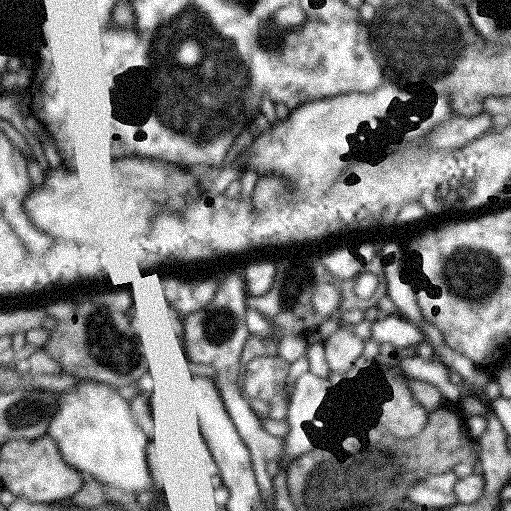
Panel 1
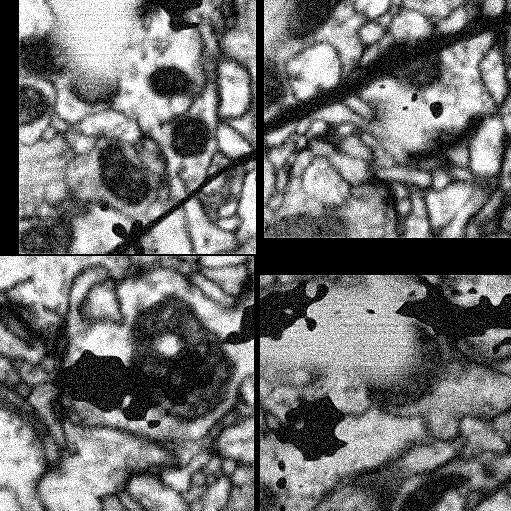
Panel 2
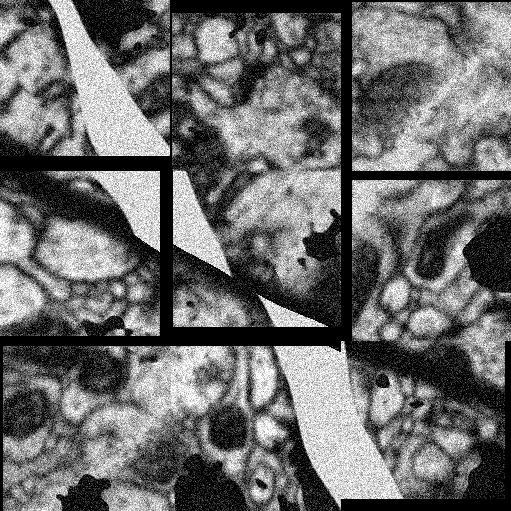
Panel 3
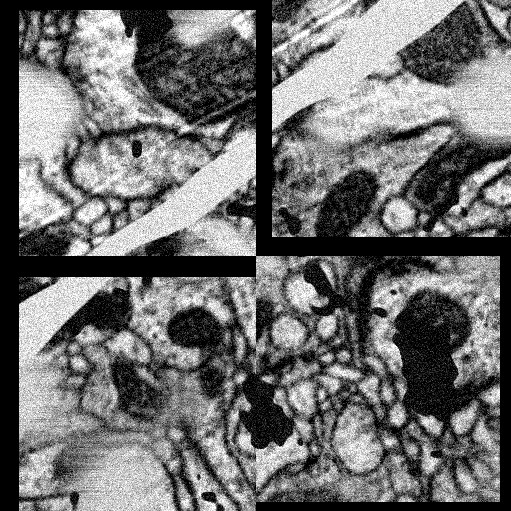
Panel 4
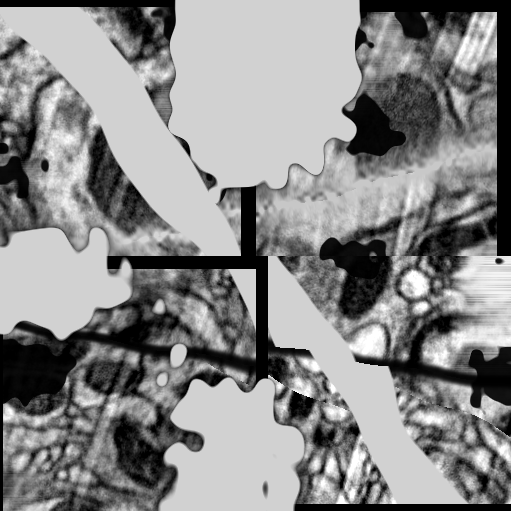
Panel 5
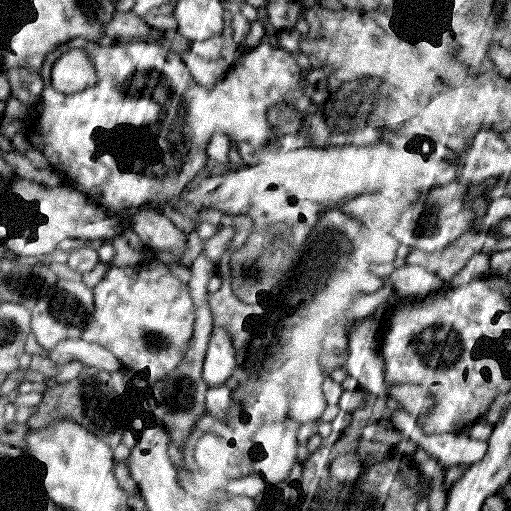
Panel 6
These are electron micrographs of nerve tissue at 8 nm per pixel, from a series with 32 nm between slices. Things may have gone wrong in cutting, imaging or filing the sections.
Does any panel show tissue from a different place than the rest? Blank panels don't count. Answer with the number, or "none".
none

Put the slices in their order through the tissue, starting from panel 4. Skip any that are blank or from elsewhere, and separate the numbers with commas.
4, 5, 1, 2, 3, 6

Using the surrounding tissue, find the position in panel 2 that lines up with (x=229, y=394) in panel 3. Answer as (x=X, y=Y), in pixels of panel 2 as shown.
(x=194, y=105)

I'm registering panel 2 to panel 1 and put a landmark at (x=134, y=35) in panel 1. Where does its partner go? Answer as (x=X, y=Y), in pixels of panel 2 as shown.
(x=115, y=321)

